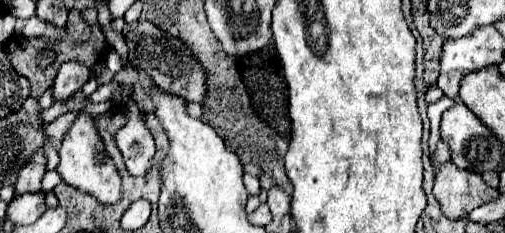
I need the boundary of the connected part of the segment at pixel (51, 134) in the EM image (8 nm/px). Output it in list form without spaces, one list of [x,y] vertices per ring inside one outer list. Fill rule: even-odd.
[[[67,112],[67,114],[59,116],[55,122],[51,122],[51,124],[45,128],[45,138],[55,146],[57,152],[59,152],[59,148],[61,148],[63,136],[65,136],[65,132],[67,132],[67,122],[73,122],[75,116],[77,116],[75,112]]]

